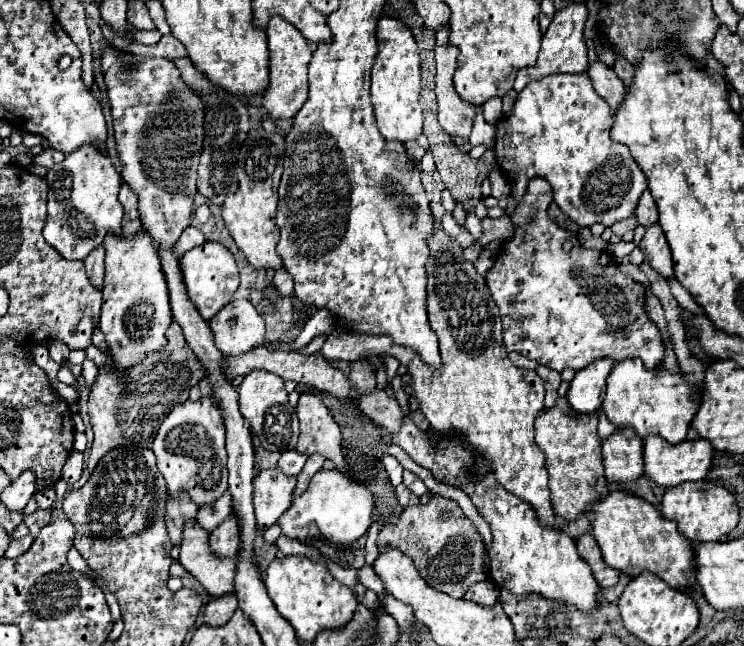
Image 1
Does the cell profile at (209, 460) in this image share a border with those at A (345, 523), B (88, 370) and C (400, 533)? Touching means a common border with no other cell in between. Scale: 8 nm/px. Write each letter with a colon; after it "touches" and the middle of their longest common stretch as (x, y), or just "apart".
A: apart
B: apart
C: apart

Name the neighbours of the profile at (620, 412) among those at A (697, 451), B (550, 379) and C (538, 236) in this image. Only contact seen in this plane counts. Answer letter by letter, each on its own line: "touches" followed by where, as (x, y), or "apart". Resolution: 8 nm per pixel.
A: touches (665, 439)
B: apart
C: touches (641, 362)

